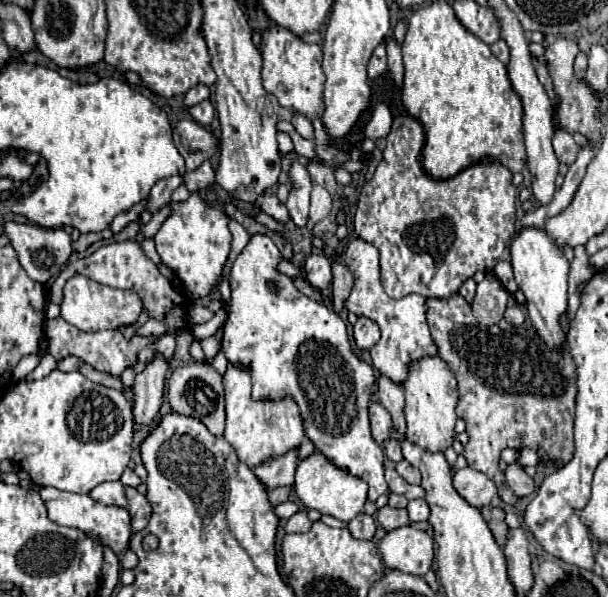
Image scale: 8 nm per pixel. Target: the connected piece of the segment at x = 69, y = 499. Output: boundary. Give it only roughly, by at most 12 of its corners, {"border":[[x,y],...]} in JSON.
{"border":[[41,488],[49,518],[127,550],[131,518],[87,494]]}

